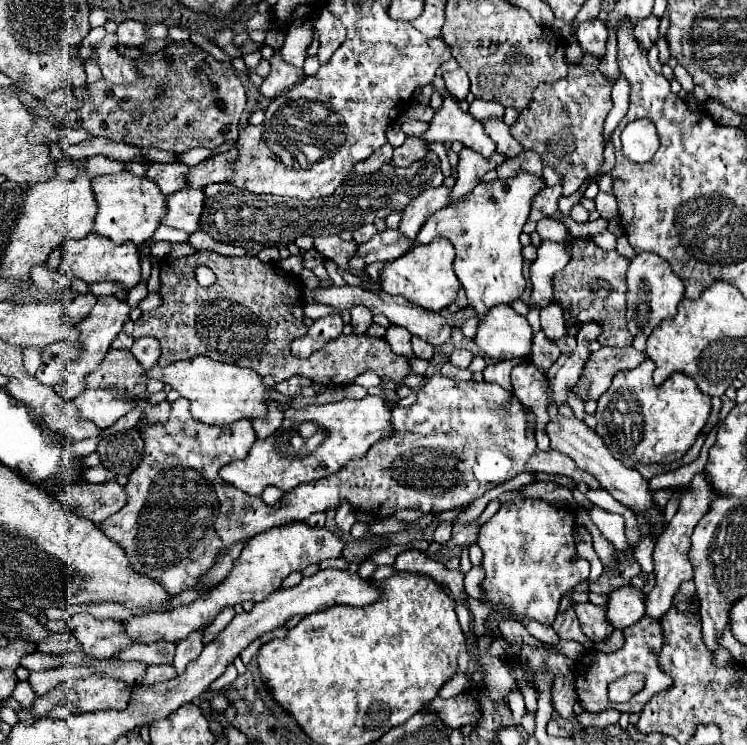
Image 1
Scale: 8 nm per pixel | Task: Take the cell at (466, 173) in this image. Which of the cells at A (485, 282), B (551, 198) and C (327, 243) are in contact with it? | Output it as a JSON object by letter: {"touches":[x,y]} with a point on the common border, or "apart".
{"A":{"touches":[467,193]},"B":"apart","C":"apart"}

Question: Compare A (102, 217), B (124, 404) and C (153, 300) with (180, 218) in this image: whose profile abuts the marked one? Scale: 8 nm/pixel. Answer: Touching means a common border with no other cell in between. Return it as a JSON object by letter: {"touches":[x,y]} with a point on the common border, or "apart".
{"A":{"touches":[165,211]},"B":"apart","C":"apart"}

